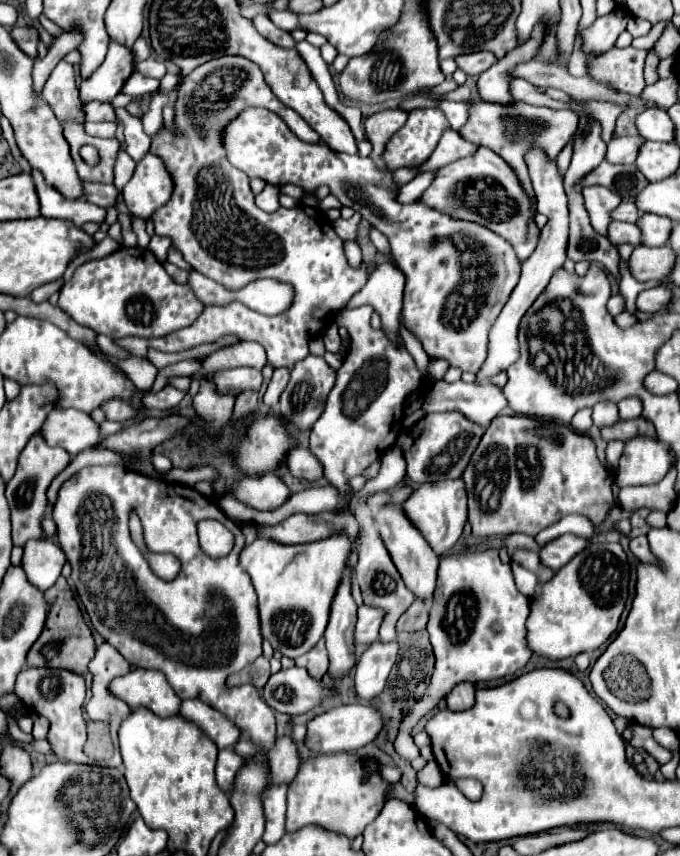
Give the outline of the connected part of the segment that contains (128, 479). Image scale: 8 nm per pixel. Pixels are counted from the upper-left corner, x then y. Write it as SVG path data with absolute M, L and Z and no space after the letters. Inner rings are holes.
M88 466L70 476L58 492L58 500L54 504L54 522L58 522L58 542L72 566L74 586L96 632L108 644L112 644L130 664L164 672L168 684L176 690L176 694L180 694L182 700L198 698L202 702L208 702L208 706L214 706L216 710L232 718L232 722L242 730L244 736L262 746L272 746L272 740L276 738L274 710L260 698L258 690L254 686L224 686L228 674L242 670L262 654L258 598L252 590L248 572L238 562L240 550L244 550L246 546L240 526L232 522L212 498L202 496L190 486L148 478L144 474L136 474L134 470L124 470L118 466ZM132 508L142 520L144 544L148 552L174 554L182 562L182 570L174 578L174 582L158 578L144 554L132 542L128 528L128 516ZM206 518L222 522L236 536L234 550L228 556L210 558L202 552L196 526L200 520Z

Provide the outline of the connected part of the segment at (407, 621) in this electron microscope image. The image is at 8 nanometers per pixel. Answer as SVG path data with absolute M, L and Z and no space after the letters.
M416 598L416 600L412 602L412 606L400 616L396 628L398 628L398 632L400 632L400 630L406 630L406 632L422 630L422 628L426 628L428 618L430 618L430 604L420 602L420 600Z

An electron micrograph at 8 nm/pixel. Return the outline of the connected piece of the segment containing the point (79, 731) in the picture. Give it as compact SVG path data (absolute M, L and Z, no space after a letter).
M24 668L18 674L14 692L18 694L18 698L36 714L42 714L44 718L48 718L50 722L50 732L48 732L48 742L52 746L52 752L64 760L64 762L74 762L74 764L100 764L100 766L108 766L108 768L118 768L122 766L122 758L120 752L116 748L114 758L106 760L106 762L96 762L90 760L82 748L86 742L86 720L82 716L82 708L84 708L84 698L86 698L86 684L84 678L68 672L68 670L54 670L54 668Z

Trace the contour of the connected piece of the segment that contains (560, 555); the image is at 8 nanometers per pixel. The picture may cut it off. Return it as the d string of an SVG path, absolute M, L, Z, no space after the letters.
M566 534L560 536L552 542L548 542L542 550L540 550L540 558L542 558L542 566L550 566L552 570L558 570L560 566L568 564L570 558L574 558L576 554L580 554L580 550L584 550L590 542L586 538L574 536L574 534Z

